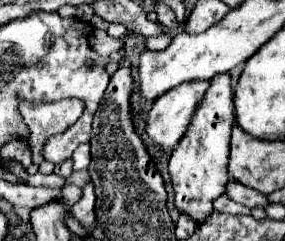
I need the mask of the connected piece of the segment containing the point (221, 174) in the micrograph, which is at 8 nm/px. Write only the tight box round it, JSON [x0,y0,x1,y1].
[169,75,235,225]

